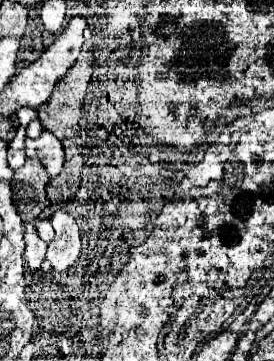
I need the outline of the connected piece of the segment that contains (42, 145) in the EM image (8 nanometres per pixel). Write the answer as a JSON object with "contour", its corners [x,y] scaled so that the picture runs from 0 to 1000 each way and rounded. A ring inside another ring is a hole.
{"contour":[[[161,360],[131,388],[95,382],[95,432],[139,438],[168,460],[168,476],[182,493],[212,488],[234,460],[226,393],[175,360]]]}

